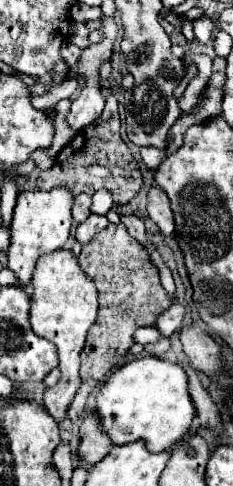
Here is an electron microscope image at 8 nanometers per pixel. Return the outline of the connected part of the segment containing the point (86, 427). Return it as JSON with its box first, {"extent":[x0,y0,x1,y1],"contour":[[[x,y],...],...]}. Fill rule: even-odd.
{"extent":[73,414,111,466],"contour":[[[89,414],[83,422],[81,422],[81,430],[79,430],[79,446],[73,450],[73,454],[85,462],[87,466],[97,464],[99,460],[103,460],[111,446],[109,446],[109,438],[105,438],[105,434],[101,434],[101,428],[97,428],[97,418],[93,418],[93,414]]]}

